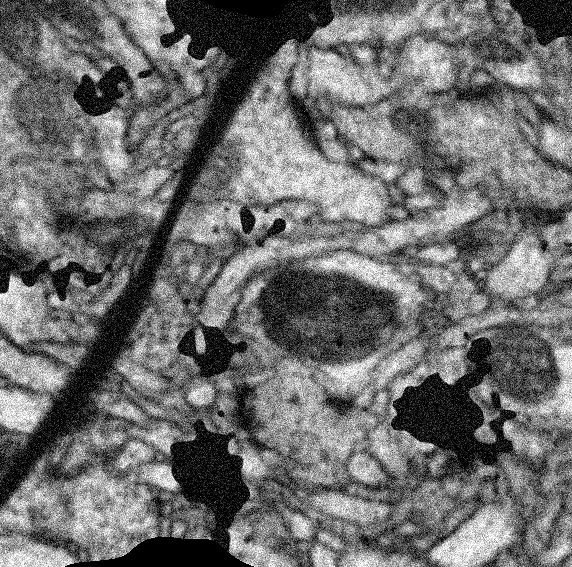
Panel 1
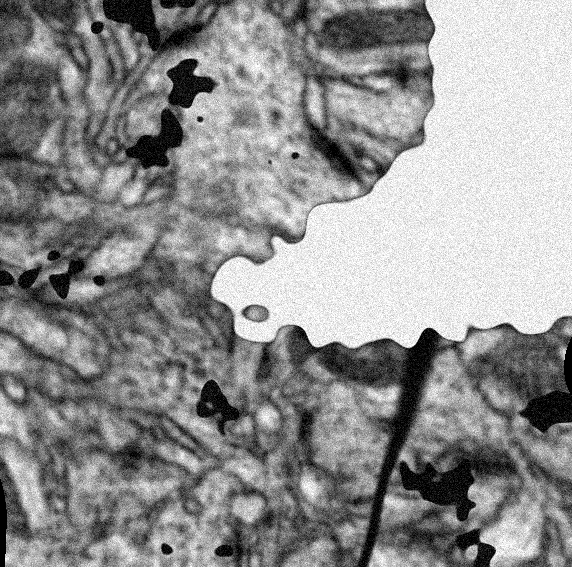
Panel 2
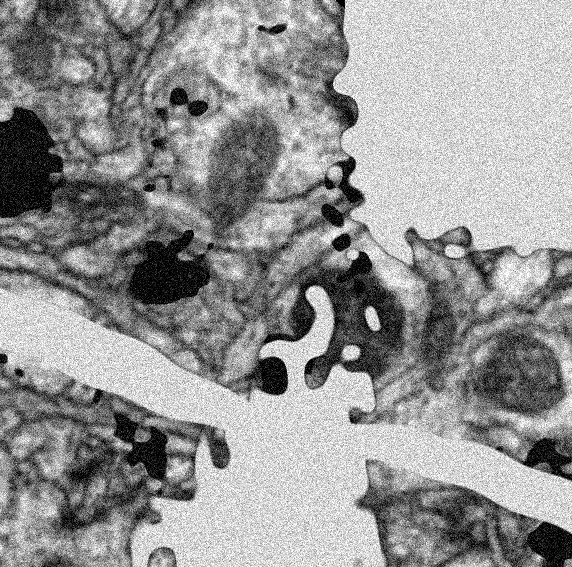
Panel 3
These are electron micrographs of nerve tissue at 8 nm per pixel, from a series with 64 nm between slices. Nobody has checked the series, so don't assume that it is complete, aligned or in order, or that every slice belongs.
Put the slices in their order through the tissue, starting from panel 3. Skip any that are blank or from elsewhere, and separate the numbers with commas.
3, 1, 2

